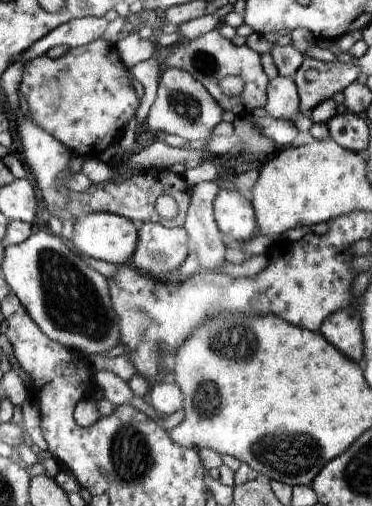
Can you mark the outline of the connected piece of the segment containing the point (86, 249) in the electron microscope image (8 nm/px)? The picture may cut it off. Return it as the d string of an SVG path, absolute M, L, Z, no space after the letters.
M94 212L88 215L78 217L73 223L74 236L72 243L74 250L86 253L94 259L114 263L116 266L128 265L131 257L134 255L138 240L139 233L134 224L125 217L109 214L108 212Z

